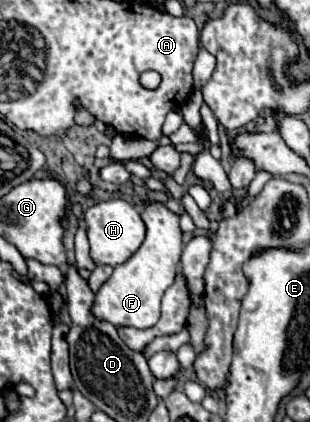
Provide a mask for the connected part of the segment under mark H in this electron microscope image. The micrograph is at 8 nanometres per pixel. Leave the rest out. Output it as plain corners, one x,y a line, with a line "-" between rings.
111,199
103,203
95,203
85,211
85,227
91,243
91,259
95,265
119,265
125,263
141,245
145,237
145,223
139,213
123,199

